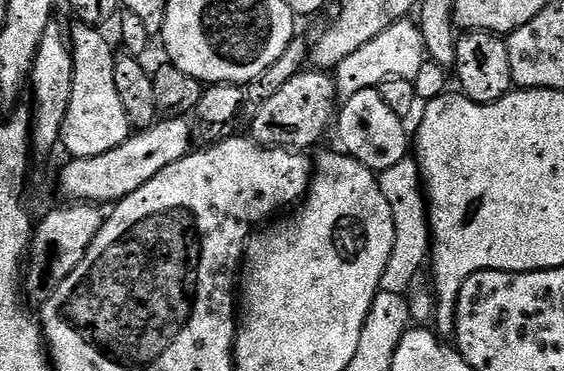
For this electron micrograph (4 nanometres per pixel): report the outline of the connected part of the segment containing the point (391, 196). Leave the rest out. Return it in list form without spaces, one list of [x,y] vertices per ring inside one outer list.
[[[407,154],[403,160],[396,162],[396,166],[392,166],[392,170],[378,176],[378,185],[380,190],[384,190],[384,198],[388,198],[388,206],[392,206],[392,222],[396,226],[396,238],[392,242],[388,266],[384,266],[381,290],[406,296],[412,278],[424,271],[432,252],[428,201],[424,195],[422,171],[418,168],[417,160]]]

